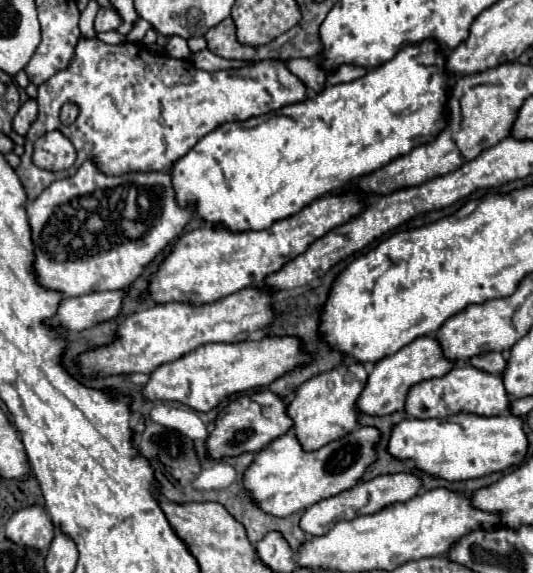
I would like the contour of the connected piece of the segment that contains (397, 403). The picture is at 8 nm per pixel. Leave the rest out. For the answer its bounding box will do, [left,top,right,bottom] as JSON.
[357,336,455,416]

